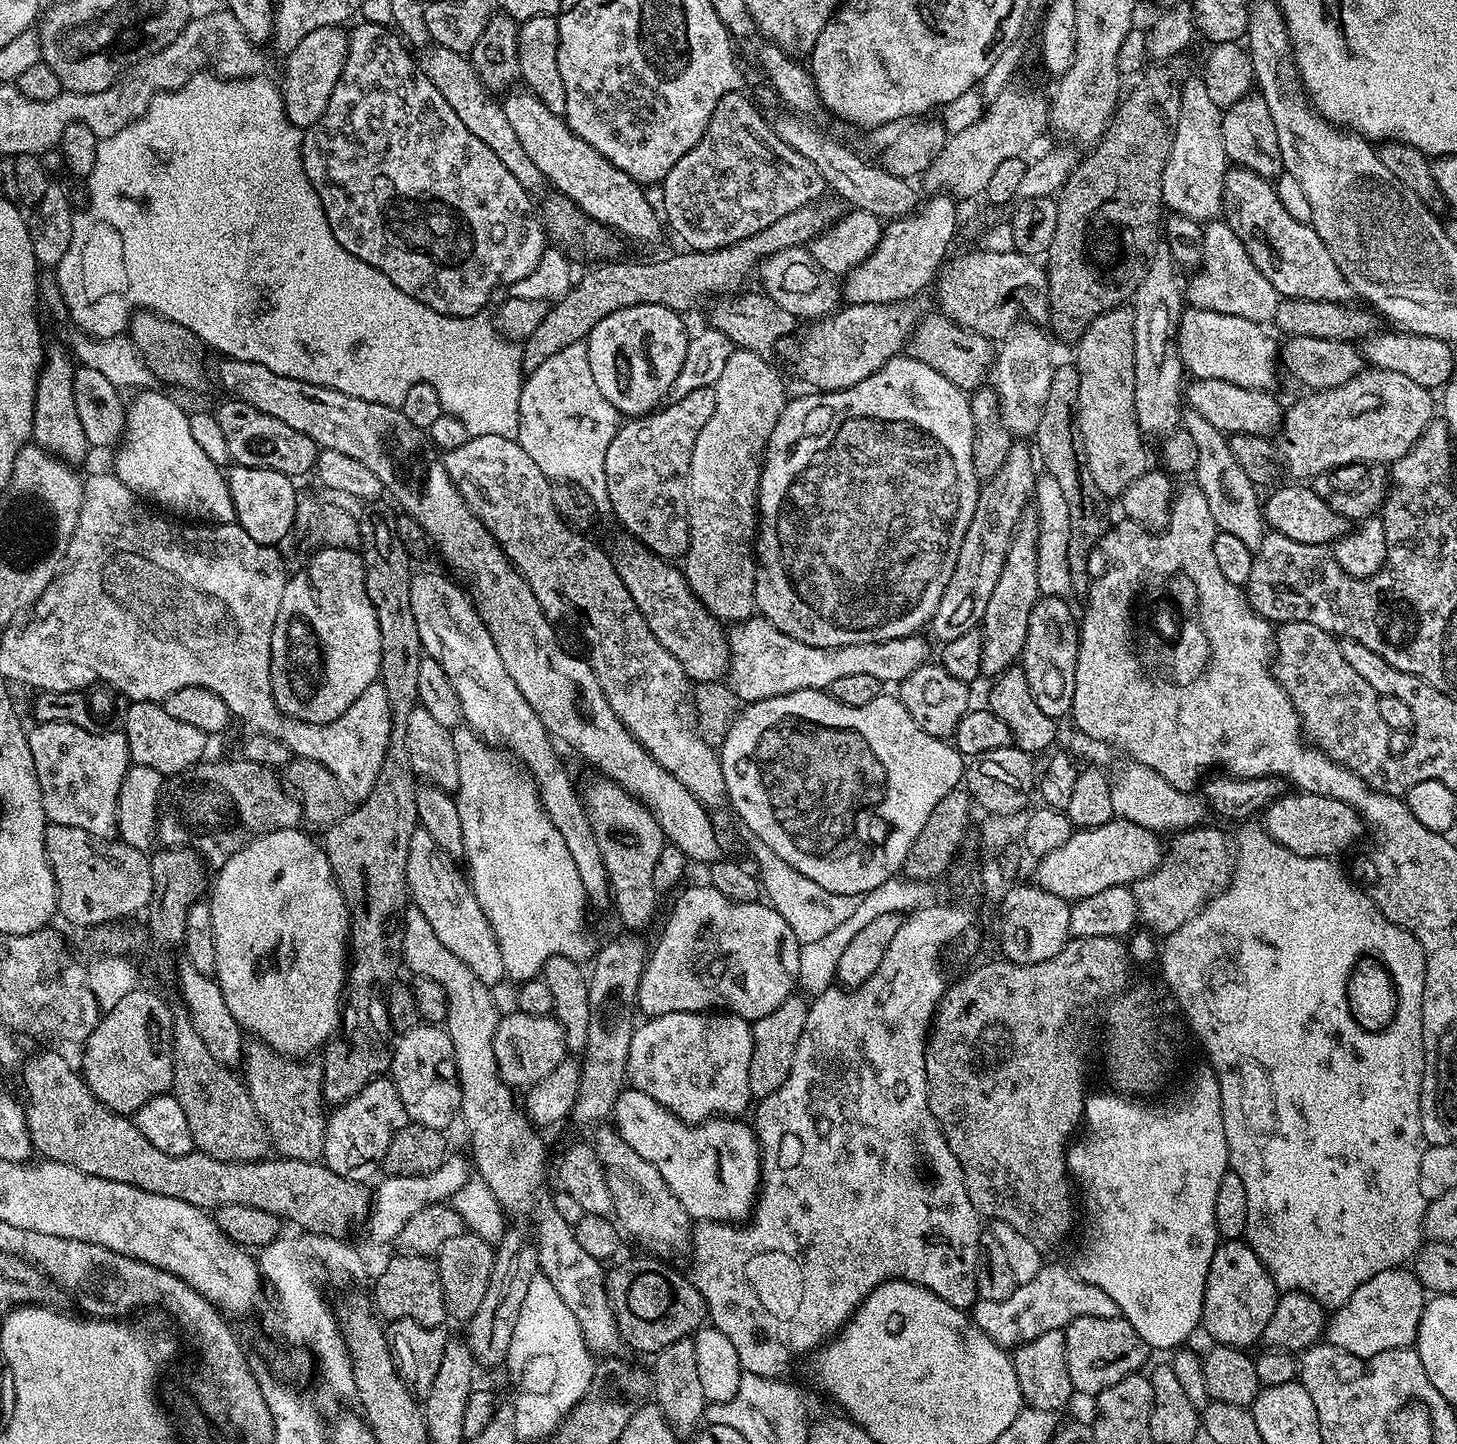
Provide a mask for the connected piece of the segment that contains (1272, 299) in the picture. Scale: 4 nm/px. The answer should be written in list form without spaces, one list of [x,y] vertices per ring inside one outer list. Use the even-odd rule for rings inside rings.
[[[1217,218],[1204,228],[1204,259],[1193,276],[1196,277],[1192,280],[1191,307],[1211,306],[1218,314],[1234,314],[1234,318],[1246,318],[1255,324],[1275,321],[1282,299],[1280,293],[1262,278],[1262,270],[1250,262],[1245,244],[1223,219]]]

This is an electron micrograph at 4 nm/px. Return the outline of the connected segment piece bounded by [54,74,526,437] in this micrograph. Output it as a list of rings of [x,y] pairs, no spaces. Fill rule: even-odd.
[[[215,74],[192,76],[178,89],[156,93],[150,106],[134,123],[118,130],[114,138],[99,141],[94,168],[86,177],[88,205],[84,212],[77,211],[74,216],[76,225],[72,238],[75,244],[66,250],[63,266],[57,267],[54,272],[64,297],[67,315],[72,316],[73,322],[81,328],[79,331],[87,337],[104,340],[111,336],[123,336],[130,319],[130,308],[127,308],[129,300],[136,304],[132,306],[143,306],[168,320],[178,322],[178,326],[186,326],[186,330],[194,333],[211,351],[213,348],[214,351],[221,352],[221,357],[258,362],[258,366],[266,366],[266,370],[274,370],[274,374],[286,374],[286,378],[314,382],[314,386],[326,386],[330,390],[350,394],[350,398],[366,398],[366,402],[378,402],[382,406],[398,409],[402,408],[403,399],[412,386],[428,383],[436,391],[441,409],[456,416],[466,426],[469,437],[482,434],[515,437],[520,425],[520,395],[526,379],[521,345],[501,336],[495,323],[489,317],[487,320],[487,315],[443,316],[430,310],[430,306],[398,290],[398,286],[394,286],[386,274],[354,258],[354,254],[340,245],[330,230],[330,222],[310,178],[306,178],[300,153],[301,129],[295,128],[290,118],[286,118],[284,97],[280,95],[279,87],[275,83],[271,84],[266,77],[264,74],[240,79],[224,79]],[[84,252],[96,252],[96,256],[88,260],[92,268],[121,268],[124,272],[132,272],[136,280],[129,282],[128,296],[124,292],[104,292],[99,296],[94,289],[88,288],[88,272],[80,268],[84,264]]]

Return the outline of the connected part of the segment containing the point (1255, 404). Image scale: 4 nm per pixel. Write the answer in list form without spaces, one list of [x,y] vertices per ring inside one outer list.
[[[1193,379],[1191,383],[1186,388],[1187,407],[1202,418],[1206,418],[1206,422],[1210,422],[1210,426],[1214,426],[1219,432],[1267,438],[1275,437],[1279,433],[1282,423],[1282,404],[1280,408],[1279,402],[1271,396],[1273,394],[1271,391],[1234,386],[1234,382],[1225,380]]]

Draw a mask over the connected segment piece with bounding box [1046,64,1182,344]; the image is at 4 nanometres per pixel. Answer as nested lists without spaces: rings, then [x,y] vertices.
[[[1158,64],[1154,69],[1147,69],[1138,79],[1138,84],[1121,99],[1117,105],[1115,114],[1108,124],[1107,130],[1103,133],[1091,152],[1085,159],[1082,158],[1074,167],[1073,172],[1068,177],[1067,182],[1060,189],[1056,201],[1058,204],[1057,229],[1054,230],[1054,239],[1048,247],[1046,253],[1046,271],[1048,275],[1048,324],[1051,324],[1055,334],[1074,344],[1080,339],[1082,334],[1089,328],[1089,324],[1104,312],[1125,305],[1138,288],[1138,283],[1142,282],[1149,262],[1152,261],[1153,254],[1160,244],[1160,231],[1164,216],[1163,200],[1161,198],[1161,178],[1168,164],[1170,150],[1172,149],[1173,136],[1176,133],[1178,118],[1181,114],[1181,79],[1178,78],[1178,70],[1174,64]]]

